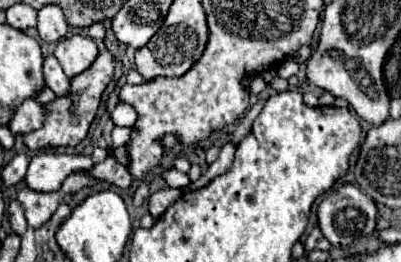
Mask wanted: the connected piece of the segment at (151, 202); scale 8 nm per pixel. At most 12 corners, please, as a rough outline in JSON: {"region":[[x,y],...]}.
{"region":[[180,189],[156,191],[148,199],[148,209],[158,219],[176,199]]}

